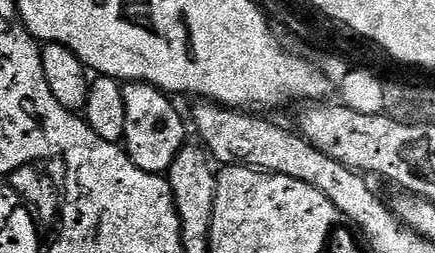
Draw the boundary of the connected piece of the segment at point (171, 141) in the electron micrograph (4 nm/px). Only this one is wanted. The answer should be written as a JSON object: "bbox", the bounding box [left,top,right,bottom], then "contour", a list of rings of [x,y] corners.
{"bbox":[121,80,185,176],"contour":[[[133,80],[123,84],[123,93],[125,134],[121,141],[122,147],[133,162],[133,166],[154,176],[163,176],[173,166],[177,154],[185,146],[179,141],[179,127],[185,123],[185,116],[175,109],[176,101],[168,93],[151,84]]]}

